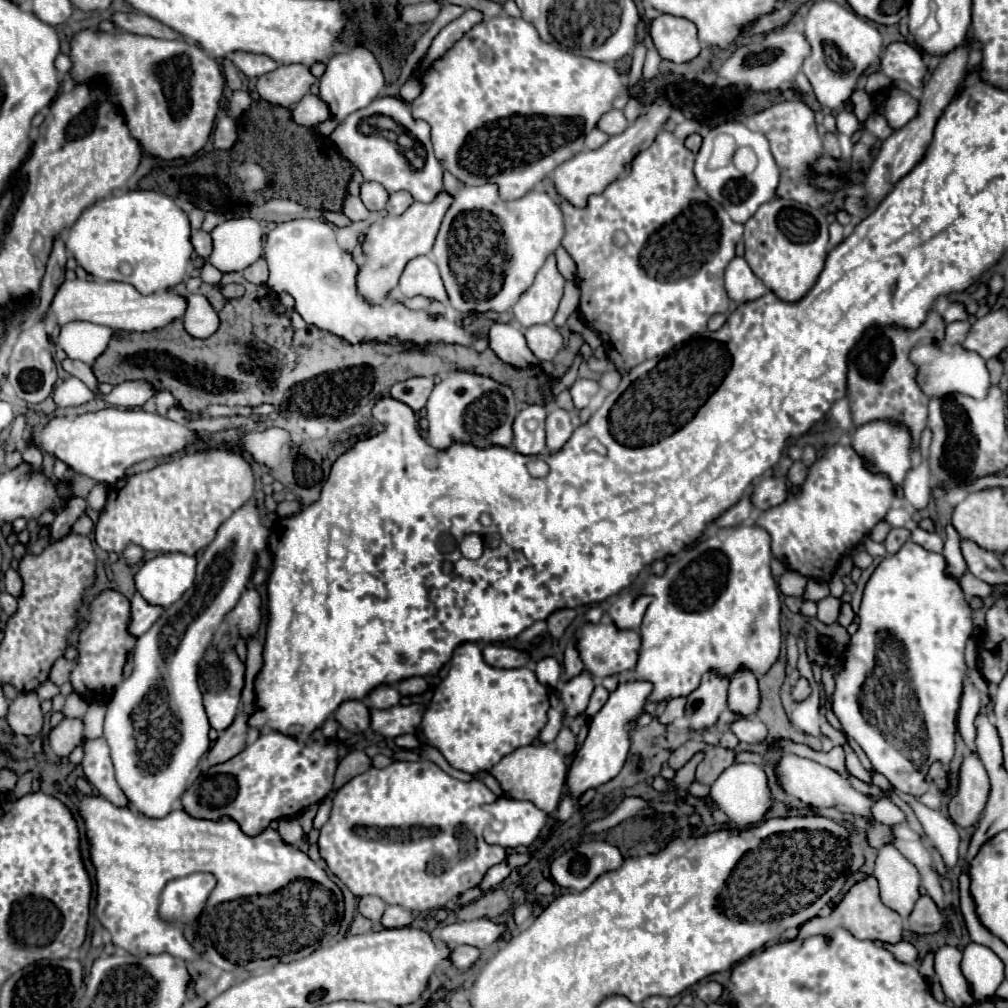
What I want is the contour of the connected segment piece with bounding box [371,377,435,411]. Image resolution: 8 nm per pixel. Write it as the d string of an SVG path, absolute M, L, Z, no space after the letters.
M411 377L407 381L391 385L391 389L379 397L371 405L375 405L381 397L393 397L405 405L409 405L413 411L421 411L429 399L429 393L433 391L433 379L429 377Z

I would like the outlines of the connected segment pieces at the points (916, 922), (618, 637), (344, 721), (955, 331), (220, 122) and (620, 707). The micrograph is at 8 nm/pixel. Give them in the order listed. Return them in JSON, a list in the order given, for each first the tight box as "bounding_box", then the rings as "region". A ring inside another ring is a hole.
[{"bounding_box":[909,895,943,935],"region":[[[929,895],[917,899],[915,909],[909,915],[909,925],[919,935],[931,935],[943,929],[943,915]]]},{"bounding_box":[577,623,641,677],"region":[[[589,623],[577,633],[577,649],[581,649],[581,659],[595,677],[625,675],[625,673],[633,671],[637,665],[637,657],[639,657],[639,649],[641,649],[641,635],[635,629],[617,631],[617,629],[613,629],[613,623],[609,623],[609,625]]]},{"bounding_box":[335,699,369,733],"region":[[[359,699],[343,701],[335,711],[335,719],[343,731],[363,733],[369,729],[369,707]]]},{"bounding_box":[945,321,969,345],"region":[[[955,321],[955,323],[949,323],[945,327],[945,343],[947,345],[959,345],[965,335],[969,333],[969,321]]]},{"bounding_box":[213,115,237,149],"region":[[[221,115],[215,121],[215,129],[213,129],[213,143],[217,149],[229,149],[237,139],[237,131],[235,131],[235,119],[229,115]]]},{"bounding_box":[567,679,653,799],"region":[[[641,679],[619,681],[617,689],[609,693],[607,703],[599,709],[597,715],[591,717],[587,739],[575,753],[575,759],[571,763],[569,777],[567,777],[567,787],[573,795],[573,799],[577,799],[587,789],[595,789],[595,787],[607,783],[621,771],[627,751],[629,751],[629,743],[631,743],[629,731],[635,727],[637,719],[641,717],[651,691],[653,691],[653,685],[649,681],[641,681]]]}]

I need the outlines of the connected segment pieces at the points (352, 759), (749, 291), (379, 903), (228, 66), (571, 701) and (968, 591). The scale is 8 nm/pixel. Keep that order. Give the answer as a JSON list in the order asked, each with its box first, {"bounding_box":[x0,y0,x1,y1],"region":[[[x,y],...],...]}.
[{"bounding_box":[335,749,371,789],"region":[[[349,749],[347,755],[339,761],[339,767],[337,767],[337,773],[335,773],[335,789],[339,789],[349,779],[353,779],[355,775],[363,773],[369,767],[371,767],[371,759],[367,757],[365,751]]]},{"bounding_box":[725,257,767,303],"region":[[[733,257],[725,269],[725,289],[737,303],[753,301],[767,293],[765,283],[751,271],[743,257]]]},{"bounding_box":[359,895,385,921],"region":[[[367,895],[367,897],[359,899],[359,913],[369,917],[371,921],[379,921],[383,915],[383,909],[385,909],[385,901],[381,897]]]},{"bounding_box":[223,61,241,91],"region":[[[231,61],[223,63],[223,73],[225,73],[225,79],[227,79],[229,91],[239,91],[241,89],[241,77],[239,77],[239,71],[233,67]]]},{"bounding_box":[559,669,593,717],"region":[[[583,669],[577,677],[573,677],[571,681],[567,681],[563,687],[559,687],[559,699],[563,701],[565,705],[565,711],[567,715],[575,717],[575,715],[581,715],[589,703],[589,697],[593,693],[593,675]]]},{"bounding_box":[961,571,991,597],"region":[[[965,571],[965,575],[961,577],[961,587],[965,589],[965,595],[967,595],[967,597],[973,597],[973,595],[977,595],[977,597],[987,597],[987,595],[991,593],[991,585],[979,581],[979,579],[977,579],[973,573],[969,573],[969,571]]]}]

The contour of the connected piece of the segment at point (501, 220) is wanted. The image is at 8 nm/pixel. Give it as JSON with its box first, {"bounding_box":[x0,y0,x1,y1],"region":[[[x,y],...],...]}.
{"bounding_box":[433,183,565,313],"region":[[[497,183],[463,187],[455,195],[449,211],[445,213],[433,245],[433,255],[441,271],[441,279],[445,283],[451,305],[461,313],[471,309],[477,309],[479,313],[483,311],[503,313],[511,309],[517,303],[517,297],[533,283],[533,277],[537,269],[543,265],[545,257],[561,245],[563,235],[565,235],[563,213],[557,201],[547,191],[533,189],[519,199],[503,201],[499,197]]]}

